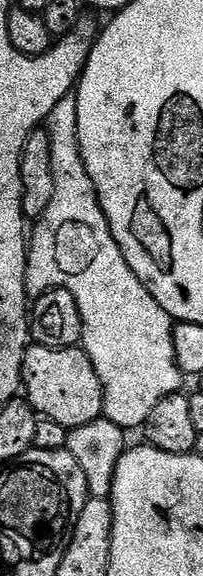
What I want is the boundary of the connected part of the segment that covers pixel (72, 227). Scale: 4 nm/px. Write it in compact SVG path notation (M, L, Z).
M75 95L62 98L62 102L54 106L46 121L46 131L50 138L54 186L46 210L35 221L33 228L36 229L33 232L31 229L30 232L26 290L32 294L37 290L65 288L70 290L70 294L74 294L78 310L82 314L82 347L98 374L98 382L102 382L104 387L103 419L114 422L125 430L140 430L143 429L146 418L150 418L150 410L154 410L154 406L158 406L162 398L181 391L180 383L185 383L186 380L174 354L174 321L172 315L162 310L162 306L158 306L158 302L151 298L136 301L135 294L128 292L124 300L108 300L108 272L127 273L128 263L118 242L114 242L112 231L106 222L106 214L98 202L94 182L90 182L90 174L86 174L86 162L82 162L82 150L78 146L78 102Z

